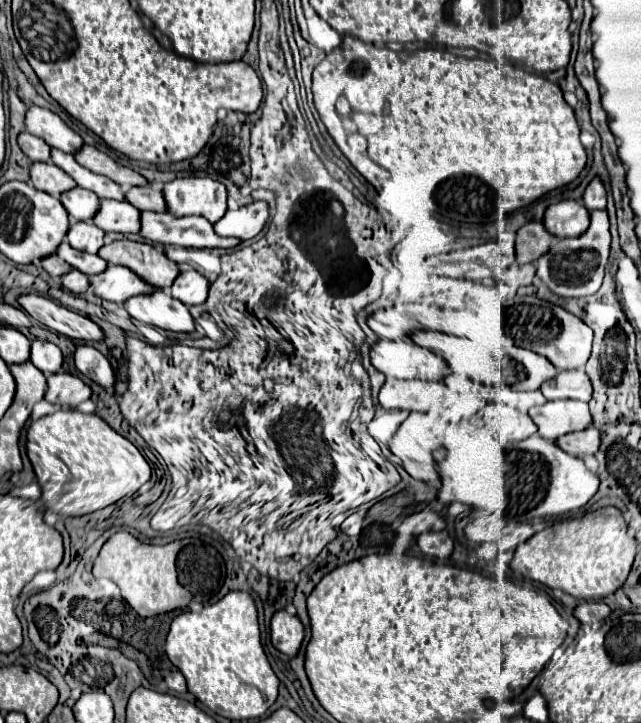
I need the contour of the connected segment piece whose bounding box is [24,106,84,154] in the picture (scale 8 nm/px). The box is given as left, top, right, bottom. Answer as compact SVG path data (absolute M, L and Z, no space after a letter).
M30 106L26 116L24 116L24 124L26 130L38 138L42 138L48 146L58 148L62 152L76 152L84 142L82 138L70 130L58 114L54 114L52 110L40 108L40 106Z

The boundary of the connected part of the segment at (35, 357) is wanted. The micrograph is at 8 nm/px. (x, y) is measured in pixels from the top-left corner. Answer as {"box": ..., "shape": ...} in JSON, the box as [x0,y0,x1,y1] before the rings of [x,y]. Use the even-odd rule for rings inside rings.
{"box":[30,340,62,376],"shape":[[[34,340],[32,342],[32,354],[30,362],[44,374],[50,376],[60,370],[62,366],[62,352],[56,344],[46,342],[46,340]]]}

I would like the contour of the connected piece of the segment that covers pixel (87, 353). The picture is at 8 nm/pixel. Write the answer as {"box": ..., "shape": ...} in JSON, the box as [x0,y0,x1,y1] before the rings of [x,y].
{"box":[74,344,114,388],"shape":[[[76,344],[74,362],[76,362],[76,368],[90,380],[98,382],[104,388],[114,386],[114,370],[110,368],[110,362],[96,348],[88,344]]]}

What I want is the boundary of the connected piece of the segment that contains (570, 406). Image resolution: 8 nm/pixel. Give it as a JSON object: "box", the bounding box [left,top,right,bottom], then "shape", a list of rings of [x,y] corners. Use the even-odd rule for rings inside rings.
{"box":[530,400,592,442],"shape":[[[554,400],[544,406],[534,406],[530,408],[530,418],[538,426],[538,434],[550,442],[592,426],[588,404],[578,400]]]}

